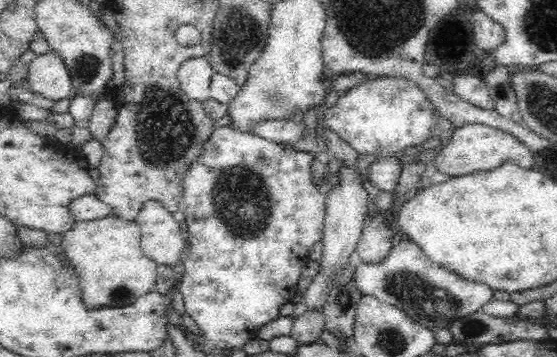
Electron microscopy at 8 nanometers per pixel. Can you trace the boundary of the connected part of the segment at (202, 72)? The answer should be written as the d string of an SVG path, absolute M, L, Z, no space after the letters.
M192 57L184 60L177 70L177 79L184 94L193 101L205 101L209 95L213 68L209 57Z

